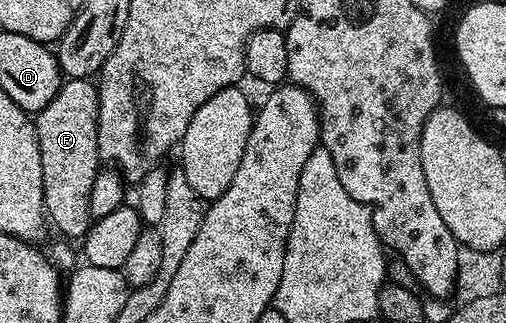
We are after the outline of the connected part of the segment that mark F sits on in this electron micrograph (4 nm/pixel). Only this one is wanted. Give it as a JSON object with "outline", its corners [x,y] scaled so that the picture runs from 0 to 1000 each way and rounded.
{"outline":[[[130,245],[111,282],[103,319],[71,356],[79,517],[83,520],[83,628],[101,700],[109,697],[130,734],[160,740],[182,693],[178,619],[182,567],[198,520],[194,483],[194,266],[178,245]]]}

